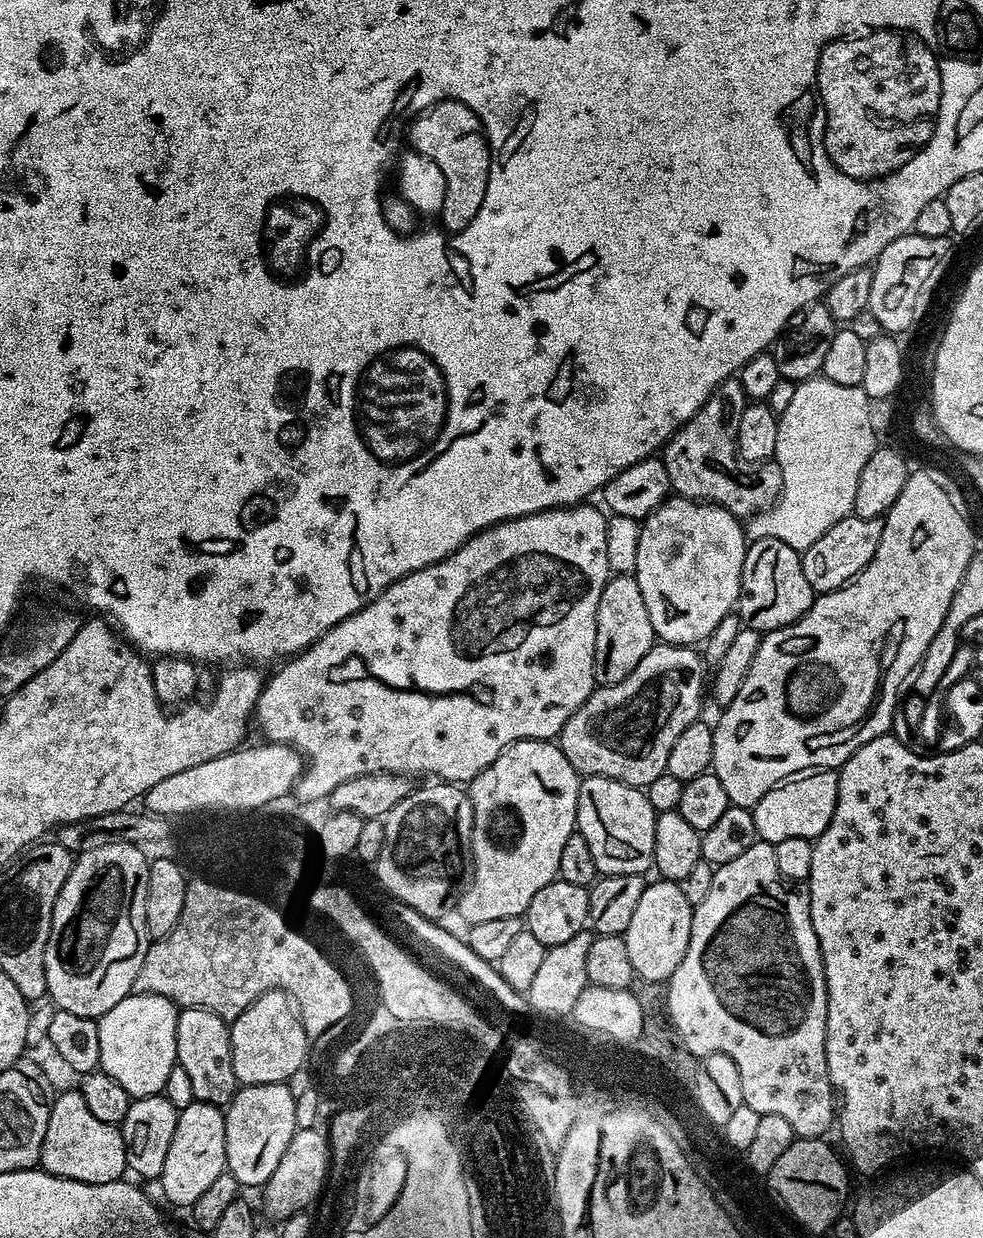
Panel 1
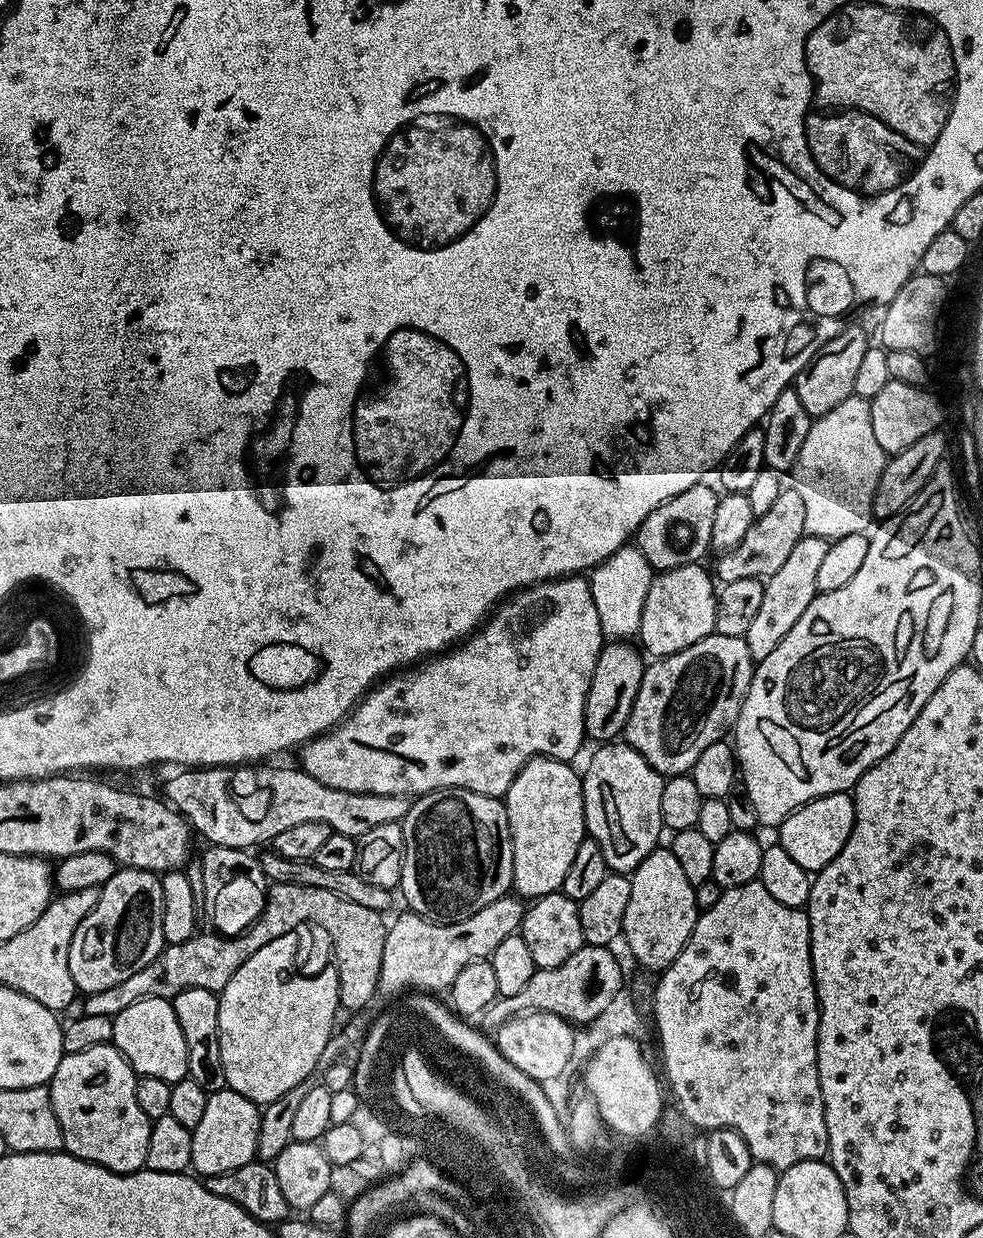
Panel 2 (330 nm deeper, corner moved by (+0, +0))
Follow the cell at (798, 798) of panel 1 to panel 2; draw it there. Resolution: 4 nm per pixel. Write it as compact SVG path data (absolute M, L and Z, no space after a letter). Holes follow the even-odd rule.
M848 792L826 794L790 812L780 824L778 842L802 870L815 874L838 858L842 846L846 846L846 838L850 838L855 817L856 801Z

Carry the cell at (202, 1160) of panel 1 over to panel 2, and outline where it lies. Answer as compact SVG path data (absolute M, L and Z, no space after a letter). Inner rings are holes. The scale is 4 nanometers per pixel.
M233 1088L213 1092L206 1102L206 1110L198 1126L192 1129L192 1166L197 1177L207 1178L238 1170L256 1160L258 1126L261 1109L250 1098L238 1094Z

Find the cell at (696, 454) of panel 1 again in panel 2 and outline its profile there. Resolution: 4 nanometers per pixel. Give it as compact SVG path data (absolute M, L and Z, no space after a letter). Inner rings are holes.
M794 486L781 487L780 496L770 506L766 514L753 519L750 530L738 546L719 557L714 568L714 576L721 585L738 582L738 578L754 578L759 580L774 575L790 558L790 550L798 546L798 542L806 535L806 506L802 502L802 494Z

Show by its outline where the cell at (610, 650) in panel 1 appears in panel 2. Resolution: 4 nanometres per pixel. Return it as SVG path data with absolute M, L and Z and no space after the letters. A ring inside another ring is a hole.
M624 638L605 643L590 678L590 690L586 694L584 734L589 741L612 742L623 733L638 694L638 686L642 686L645 667L645 657L635 643Z

